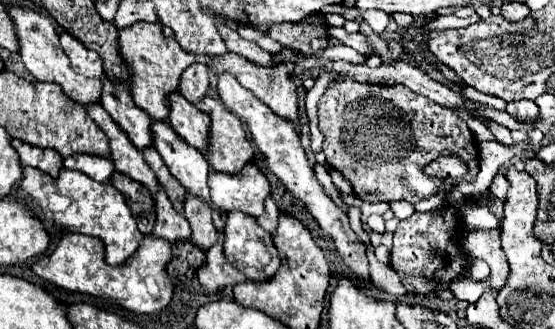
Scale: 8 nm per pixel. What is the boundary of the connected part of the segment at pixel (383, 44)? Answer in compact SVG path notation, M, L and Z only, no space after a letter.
M360 19L360 33L364 33L364 35L368 37L368 41L372 43L372 49L376 51L376 55L382 59L384 65L390 65L392 61L396 61L396 59L392 57L392 53L390 53L388 41L382 39L378 33L374 33L374 31L368 27L368 23L366 23L364 19Z

